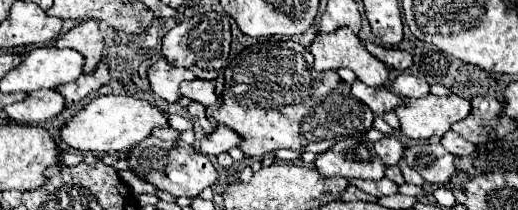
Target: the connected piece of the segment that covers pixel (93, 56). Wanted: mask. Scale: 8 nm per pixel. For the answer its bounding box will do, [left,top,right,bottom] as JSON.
[55,20,105,74]

